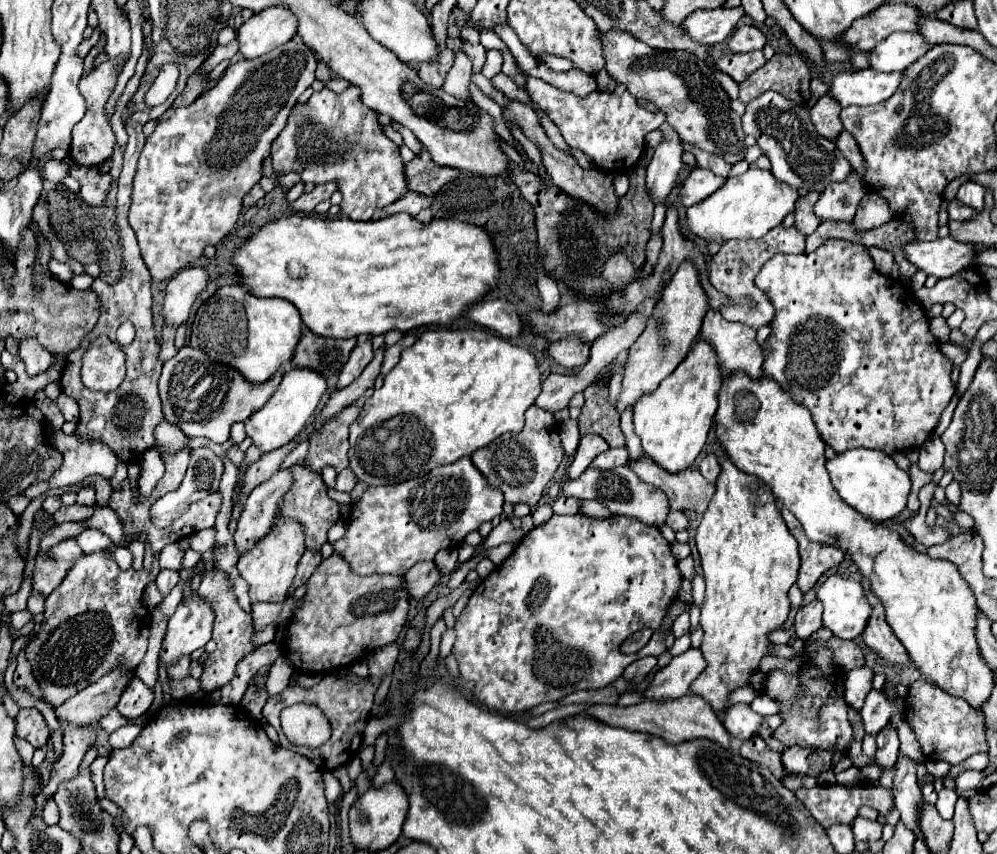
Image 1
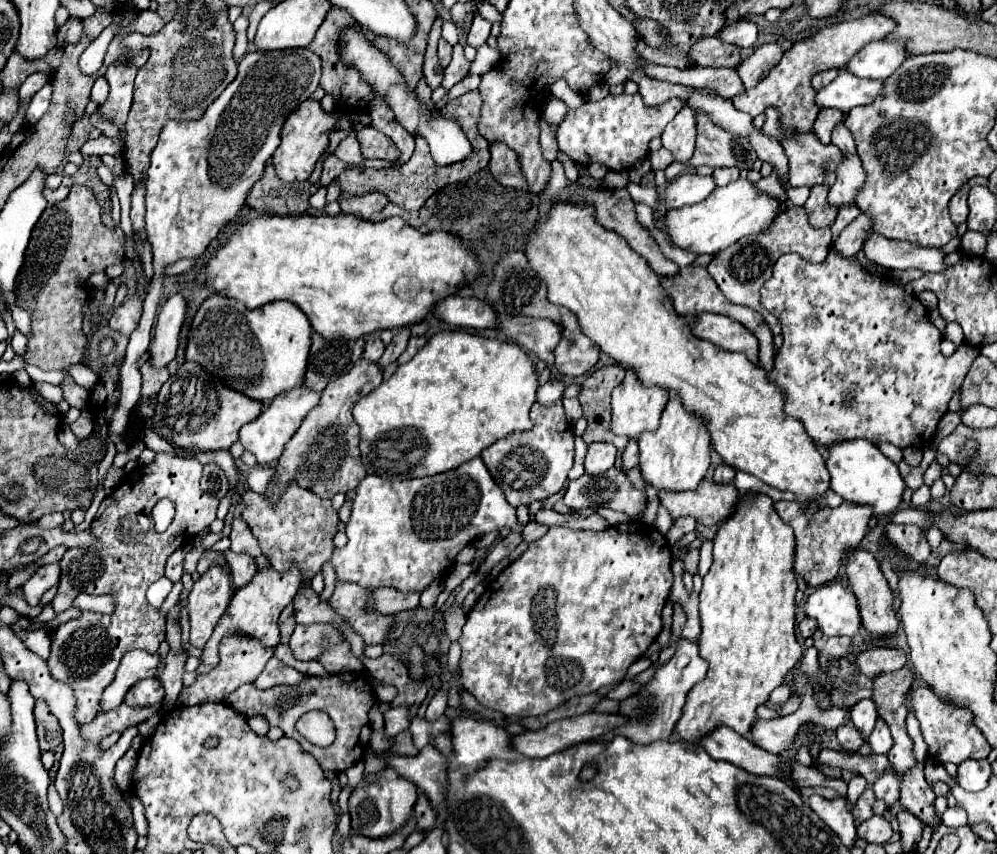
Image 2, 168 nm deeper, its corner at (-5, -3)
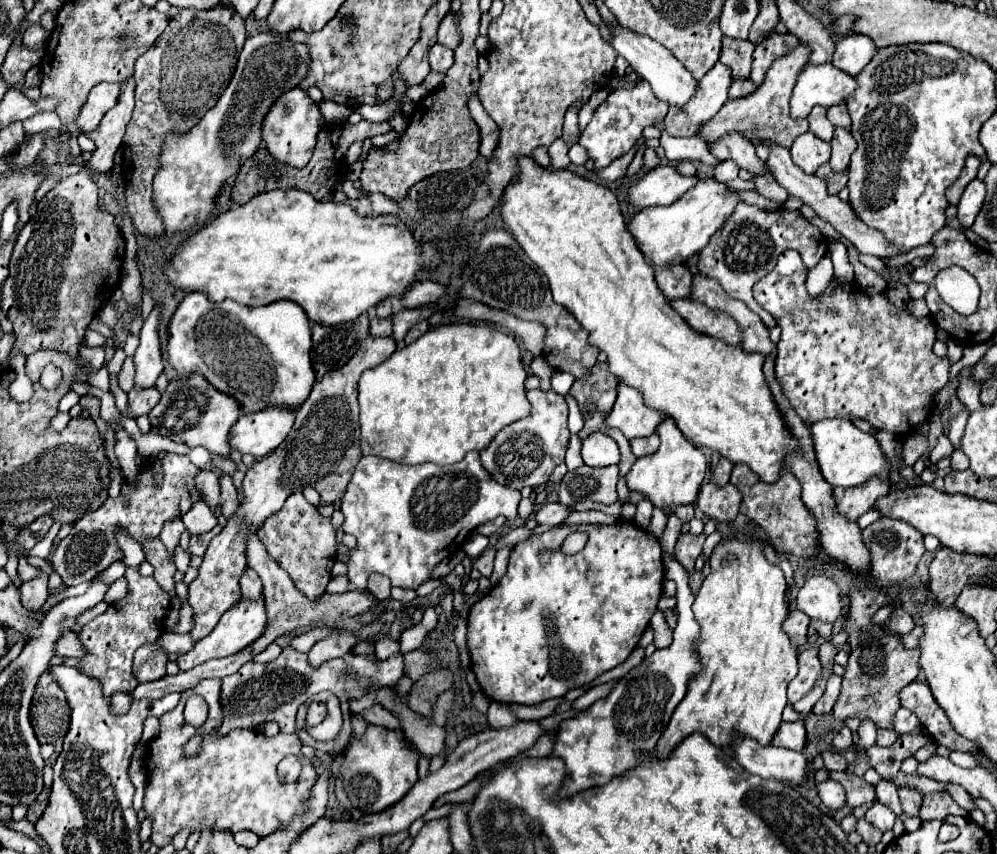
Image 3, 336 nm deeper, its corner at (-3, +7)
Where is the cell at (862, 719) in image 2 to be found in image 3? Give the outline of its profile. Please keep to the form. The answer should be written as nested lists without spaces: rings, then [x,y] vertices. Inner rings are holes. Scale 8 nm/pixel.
[[[863,720],[857,732],[859,732],[859,742],[855,744],[855,750],[863,752],[865,748],[869,748],[869,746],[875,744],[875,732],[877,732],[875,724],[871,724],[869,720]]]

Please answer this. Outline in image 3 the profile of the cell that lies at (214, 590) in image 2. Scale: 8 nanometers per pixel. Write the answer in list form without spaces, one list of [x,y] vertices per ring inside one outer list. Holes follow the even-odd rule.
[[[369,336],[355,356],[339,370],[327,372],[319,382],[315,382],[309,398],[295,412],[295,424],[289,436],[263,460],[255,462],[243,480],[245,498],[239,506],[239,512],[227,520],[227,526],[215,536],[203,556],[199,566],[199,576],[189,584],[189,604],[195,610],[195,628],[191,636],[195,640],[205,638],[219,622],[227,608],[233,608],[241,600],[239,578],[245,572],[247,552],[245,544],[251,534],[257,532],[263,522],[283,508],[283,502],[293,492],[303,492],[313,486],[321,498],[329,504],[335,504],[343,498],[347,484],[353,476],[357,462],[361,460],[359,448],[359,404],[357,404],[357,382],[361,374],[385,362],[397,348],[397,342],[389,338]]]

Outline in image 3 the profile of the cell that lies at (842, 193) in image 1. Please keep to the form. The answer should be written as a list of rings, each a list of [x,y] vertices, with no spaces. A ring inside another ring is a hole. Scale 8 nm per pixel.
[[[835,128],[835,136],[831,140],[831,148],[833,148],[833,152],[831,152],[831,168],[835,172],[841,172],[841,170],[845,170],[849,166],[849,158],[855,152],[857,142],[851,136],[849,130]]]

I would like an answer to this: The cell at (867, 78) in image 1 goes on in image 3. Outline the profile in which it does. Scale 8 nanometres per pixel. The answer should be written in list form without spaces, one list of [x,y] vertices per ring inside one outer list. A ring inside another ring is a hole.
[[[811,64],[799,72],[793,94],[791,94],[791,116],[807,118],[813,106],[835,106],[843,102],[857,82],[853,76],[841,72],[833,64]]]

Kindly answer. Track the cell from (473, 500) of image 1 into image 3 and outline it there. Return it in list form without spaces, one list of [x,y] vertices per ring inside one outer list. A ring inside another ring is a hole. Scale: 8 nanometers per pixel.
[[[477,450],[467,452],[461,462],[451,466],[403,466],[391,460],[383,460],[379,456],[363,456],[355,468],[355,474],[341,504],[345,514],[343,532],[353,534],[357,538],[357,548],[349,552],[347,578],[359,590],[365,590],[369,574],[379,572],[389,576],[393,586],[417,588],[429,580],[429,574],[435,564],[461,550],[467,534],[473,532],[477,526],[497,518],[499,514],[503,514],[505,518],[517,518],[519,500],[519,492],[503,488],[489,476],[489,472],[479,462]]]

